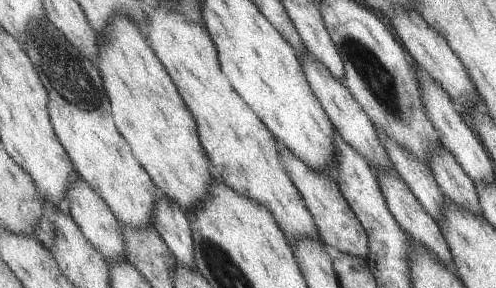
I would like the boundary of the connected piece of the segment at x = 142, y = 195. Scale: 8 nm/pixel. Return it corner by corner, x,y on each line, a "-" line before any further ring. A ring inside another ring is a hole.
46,18
31,27
29,33
21,35
20,41
47,89
49,118
55,136
80,179
103,199
119,224
133,229
153,227
151,213
162,194
131,155
127,141
118,133
96,65
81,55

